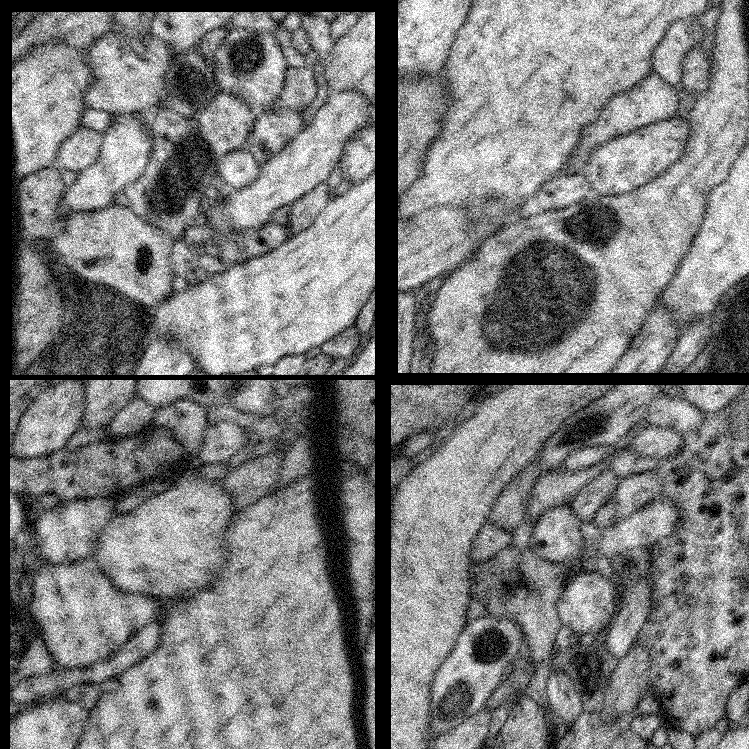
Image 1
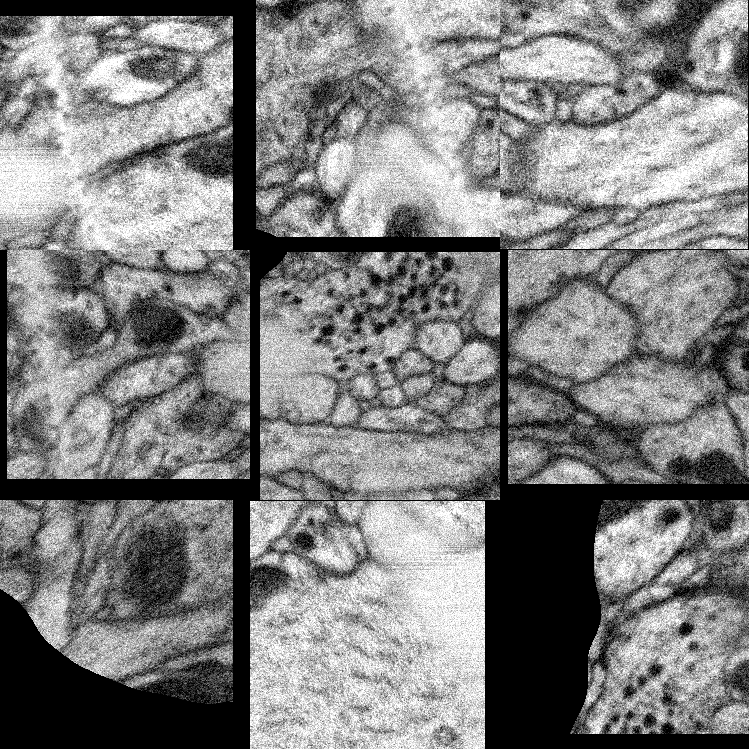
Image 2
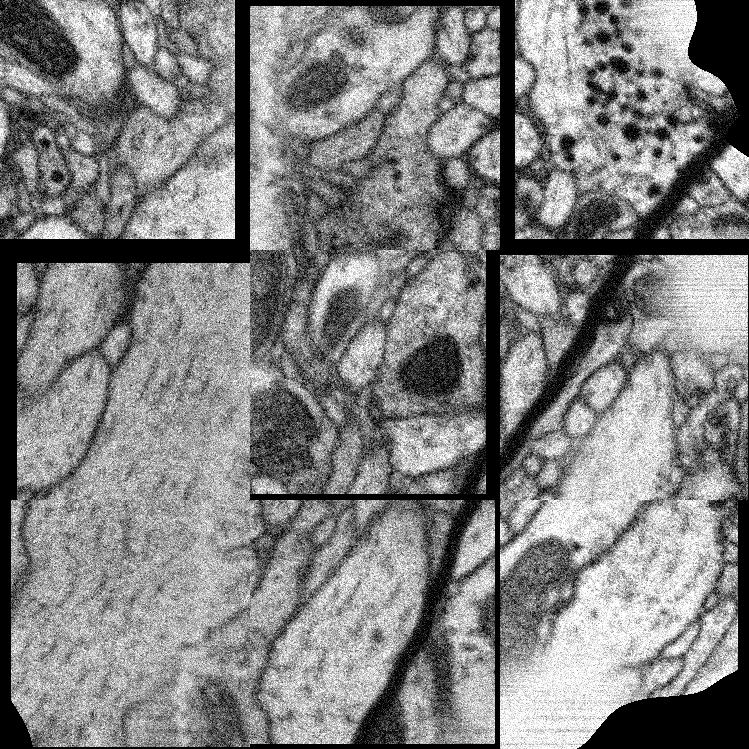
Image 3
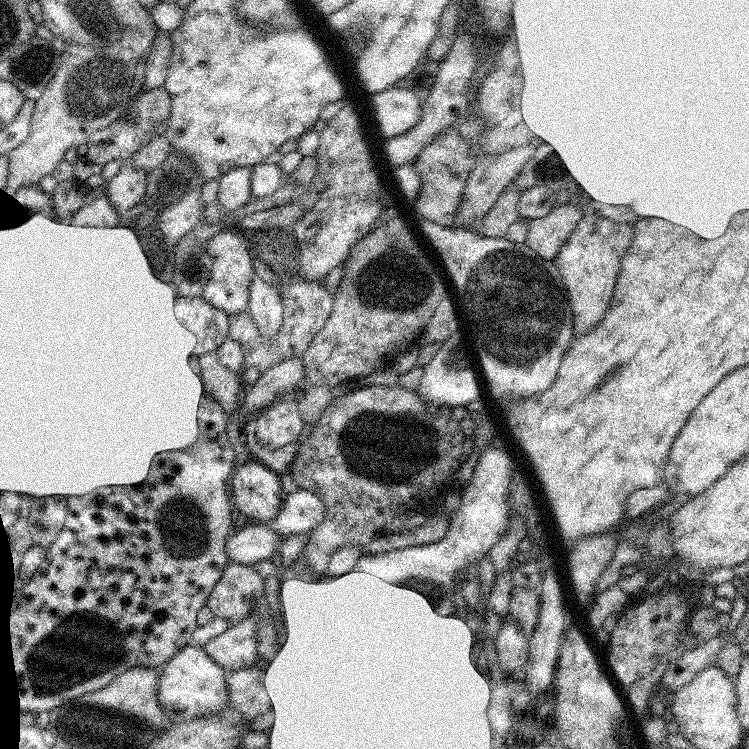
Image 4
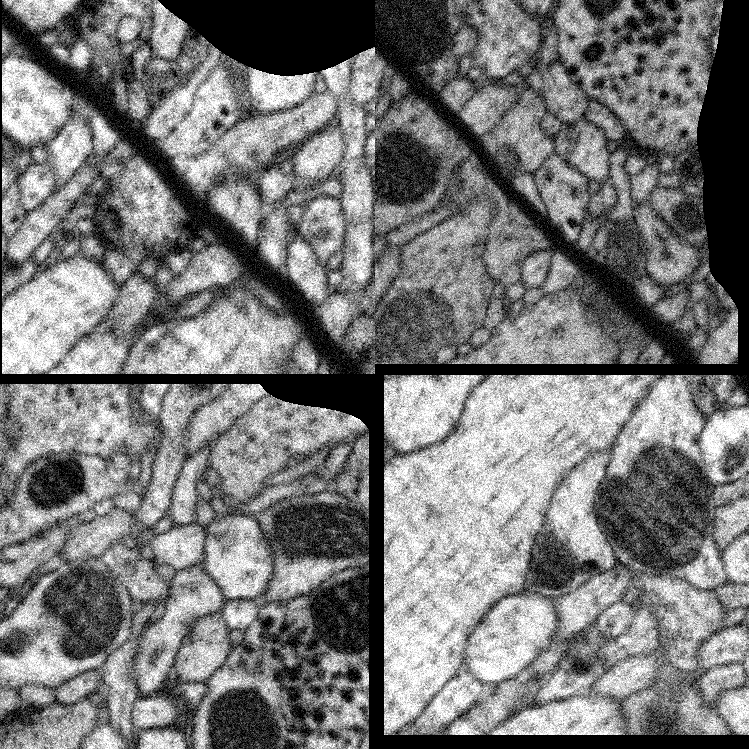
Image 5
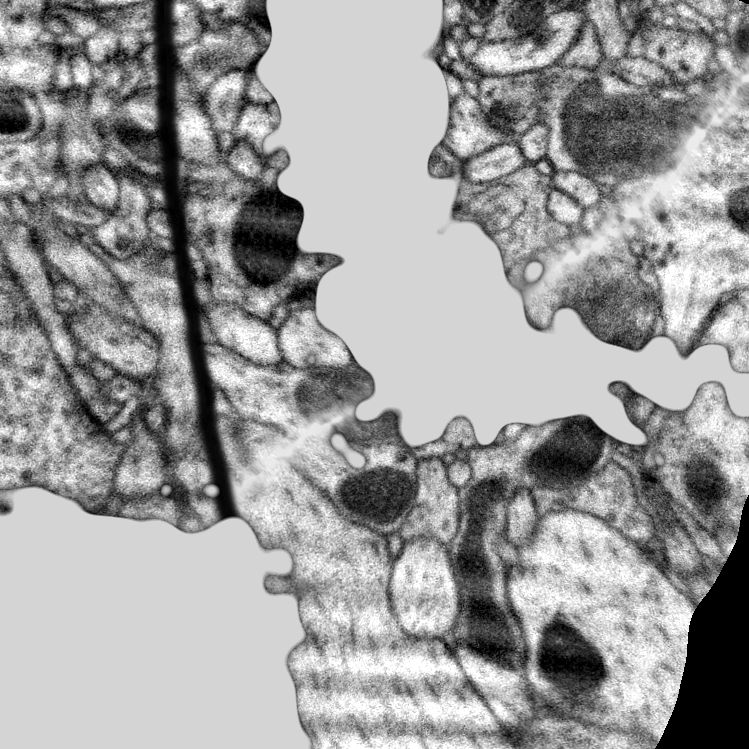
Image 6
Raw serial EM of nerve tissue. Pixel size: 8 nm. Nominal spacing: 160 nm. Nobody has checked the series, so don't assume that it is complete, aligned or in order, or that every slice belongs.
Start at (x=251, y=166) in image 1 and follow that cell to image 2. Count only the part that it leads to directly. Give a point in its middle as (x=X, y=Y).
(x=188, y=257)

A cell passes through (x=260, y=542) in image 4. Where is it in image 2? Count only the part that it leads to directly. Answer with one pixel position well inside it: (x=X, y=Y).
(x=440, y=339)

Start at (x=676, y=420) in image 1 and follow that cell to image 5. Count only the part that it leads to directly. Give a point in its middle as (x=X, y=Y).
(x=182, y=547)

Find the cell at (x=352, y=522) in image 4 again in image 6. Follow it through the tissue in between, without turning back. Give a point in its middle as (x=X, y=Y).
(x=260, y=243)

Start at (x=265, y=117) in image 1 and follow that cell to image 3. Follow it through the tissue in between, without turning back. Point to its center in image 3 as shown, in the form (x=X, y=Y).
(x=600, y=390)

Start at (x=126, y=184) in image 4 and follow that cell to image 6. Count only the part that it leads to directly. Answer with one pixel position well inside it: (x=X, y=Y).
(x=586, y=52)

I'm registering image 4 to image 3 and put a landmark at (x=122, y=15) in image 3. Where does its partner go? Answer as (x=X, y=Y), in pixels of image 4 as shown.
(x=540, y=740)

